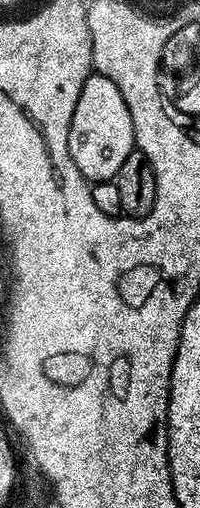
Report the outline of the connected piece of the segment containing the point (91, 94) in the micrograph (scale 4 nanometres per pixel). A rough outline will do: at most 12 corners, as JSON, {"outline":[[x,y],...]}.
{"outline":[[92,72],[73,109],[73,164],[112,181],[136,149],[125,97]]}

